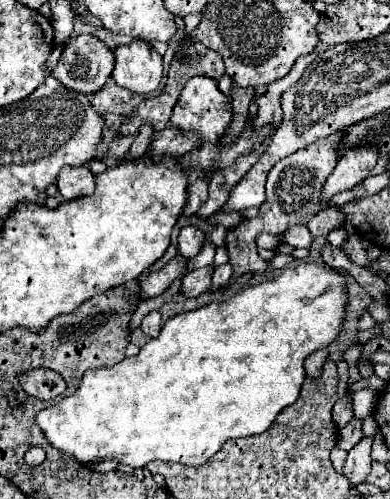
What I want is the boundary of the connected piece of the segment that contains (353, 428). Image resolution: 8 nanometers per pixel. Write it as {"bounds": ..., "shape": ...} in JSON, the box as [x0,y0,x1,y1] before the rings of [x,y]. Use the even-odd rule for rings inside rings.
{"bounds":[337,418,363,452],"shape":[[[353,418],[345,428],[339,430],[339,442],[337,442],[337,446],[349,452],[361,438],[363,438],[363,434],[361,434],[361,420]]]}

